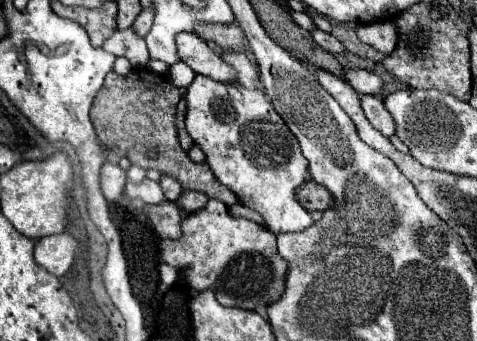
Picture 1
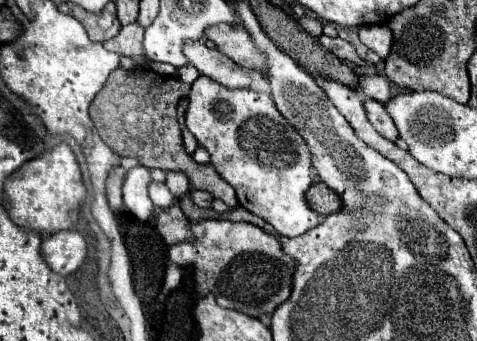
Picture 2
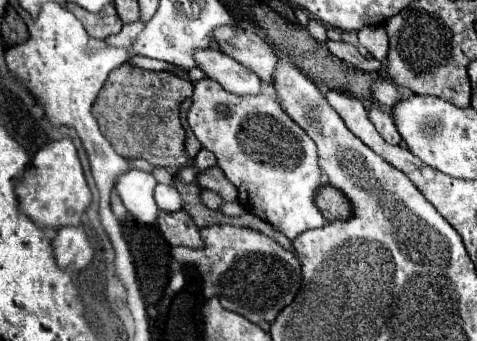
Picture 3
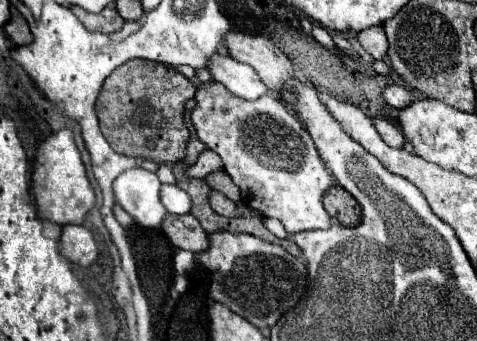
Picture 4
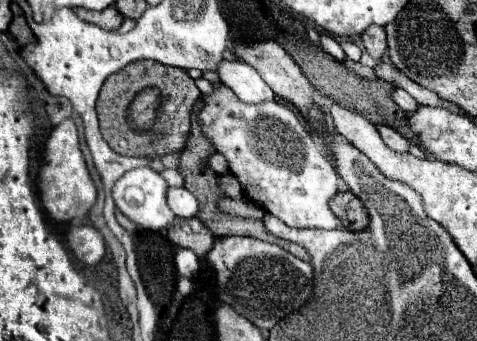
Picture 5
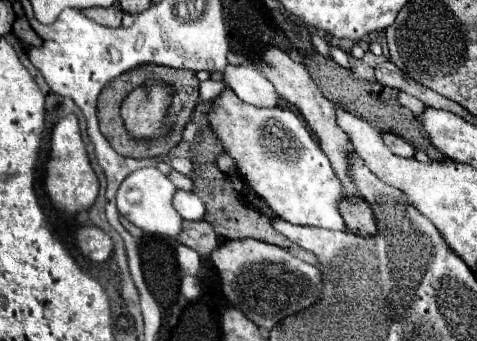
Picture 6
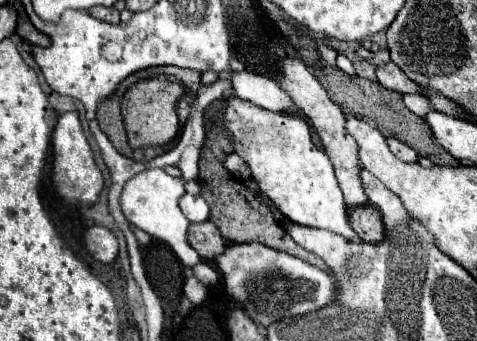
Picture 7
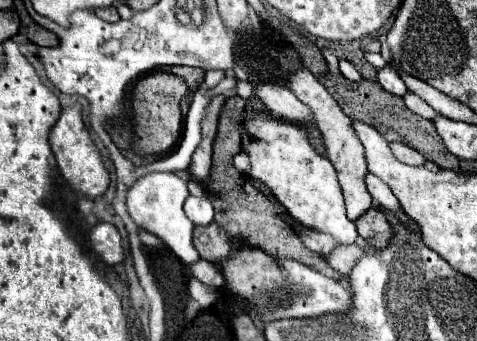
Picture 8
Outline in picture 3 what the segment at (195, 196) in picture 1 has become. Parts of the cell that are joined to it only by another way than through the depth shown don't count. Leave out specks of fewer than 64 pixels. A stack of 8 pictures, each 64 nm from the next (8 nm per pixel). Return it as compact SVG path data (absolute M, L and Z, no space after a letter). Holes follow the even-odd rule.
M204 190L204 192L202 192L202 200L204 200L204 204L206 204L210 210L220 210L220 206L224 204L222 196L216 194L216 192L212 192L212 190Z

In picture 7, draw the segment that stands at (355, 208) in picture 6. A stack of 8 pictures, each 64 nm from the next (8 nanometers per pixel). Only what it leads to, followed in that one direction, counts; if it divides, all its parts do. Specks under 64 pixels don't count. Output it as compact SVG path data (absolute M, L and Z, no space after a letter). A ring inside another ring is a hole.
M370 204L362 206L362 208L356 208L356 210L350 210L348 218L350 218L352 228L356 230L356 234L364 242L380 244L380 240L384 240L384 222L382 222L382 216Z

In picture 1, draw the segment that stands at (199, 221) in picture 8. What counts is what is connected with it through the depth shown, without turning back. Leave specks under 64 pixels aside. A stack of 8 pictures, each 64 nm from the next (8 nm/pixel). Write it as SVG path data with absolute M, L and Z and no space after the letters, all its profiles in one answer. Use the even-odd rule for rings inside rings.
M144 180L142 184L130 184L128 182L124 194L128 198L142 198L148 204L162 204L162 202L166 202L164 190L160 188L158 182L152 182L152 180Z

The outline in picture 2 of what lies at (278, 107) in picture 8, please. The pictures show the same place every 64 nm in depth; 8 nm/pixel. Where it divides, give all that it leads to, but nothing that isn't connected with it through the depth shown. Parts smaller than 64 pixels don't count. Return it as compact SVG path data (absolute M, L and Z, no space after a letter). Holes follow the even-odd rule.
M188 42L184 46L184 54L200 74L216 80L218 84L232 90L252 88L252 76L246 68L238 66L222 52L208 48L204 42Z

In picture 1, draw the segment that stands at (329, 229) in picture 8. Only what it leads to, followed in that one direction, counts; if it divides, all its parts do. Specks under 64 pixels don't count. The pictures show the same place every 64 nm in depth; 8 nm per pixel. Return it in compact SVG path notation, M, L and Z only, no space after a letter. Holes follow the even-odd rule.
M196 76L194 82L188 86L186 92L188 112L186 112L186 130L192 136L192 140L204 150L206 162L210 164L214 176L226 184L234 194L238 194L238 200L256 210L268 224L268 230L274 234L282 232L302 232L314 224L310 212L298 204L296 192L300 184L308 180L308 162L302 156L300 142L292 132L288 130L286 122L280 118L280 114L272 108L272 102L268 96L260 90L248 90L240 88L240 84L224 84L216 82L208 76Z

